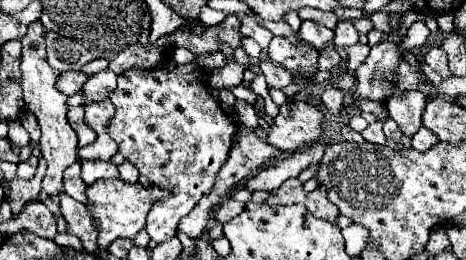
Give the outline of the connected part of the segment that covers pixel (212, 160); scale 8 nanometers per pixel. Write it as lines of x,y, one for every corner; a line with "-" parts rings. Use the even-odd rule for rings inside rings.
195,63
177,65
175,71
129,69
117,77
117,89
111,93
109,99
115,105
115,117
111,119
107,133
111,135
111,139
119,143
119,153
127,161
131,161
141,175
147,175
155,185
167,187
171,191
171,197
161,199
151,207
147,215
147,227
145,227
151,241
163,243
165,239
175,237
179,219
185,217
199,203
201,197
211,193
213,179
227,159
237,125
229,119
227,113
221,111
215,99
211,99
211,93
203,79
203,71

